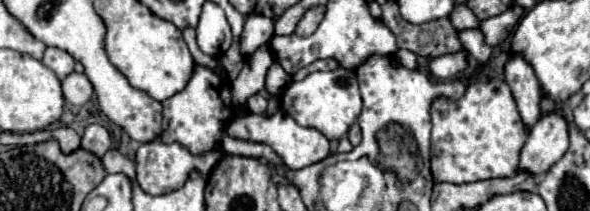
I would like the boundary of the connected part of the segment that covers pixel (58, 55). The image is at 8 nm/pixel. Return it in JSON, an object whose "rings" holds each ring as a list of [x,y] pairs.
{"rings":[[[47,47],[41,61],[59,77],[59,81],[63,81],[69,73],[73,73],[73,65],[75,65],[75,59],[67,51],[57,47]]]}

